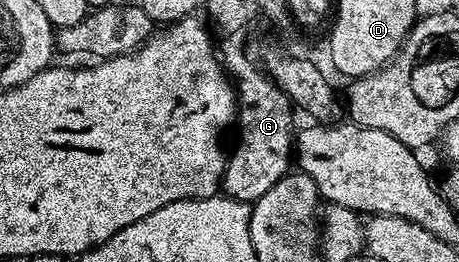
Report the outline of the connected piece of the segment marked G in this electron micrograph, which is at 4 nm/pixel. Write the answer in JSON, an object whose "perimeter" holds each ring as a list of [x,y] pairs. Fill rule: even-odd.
{"perimeter":[[[235,39],[222,46],[221,60],[223,68],[233,75],[233,84],[237,90],[237,129],[239,138],[235,141],[235,150],[230,150],[227,166],[223,169],[221,189],[224,194],[238,201],[253,203],[273,187],[289,172],[293,165],[293,146],[297,136],[295,125],[296,110],[287,93],[258,64],[255,65],[243,54]]]}

